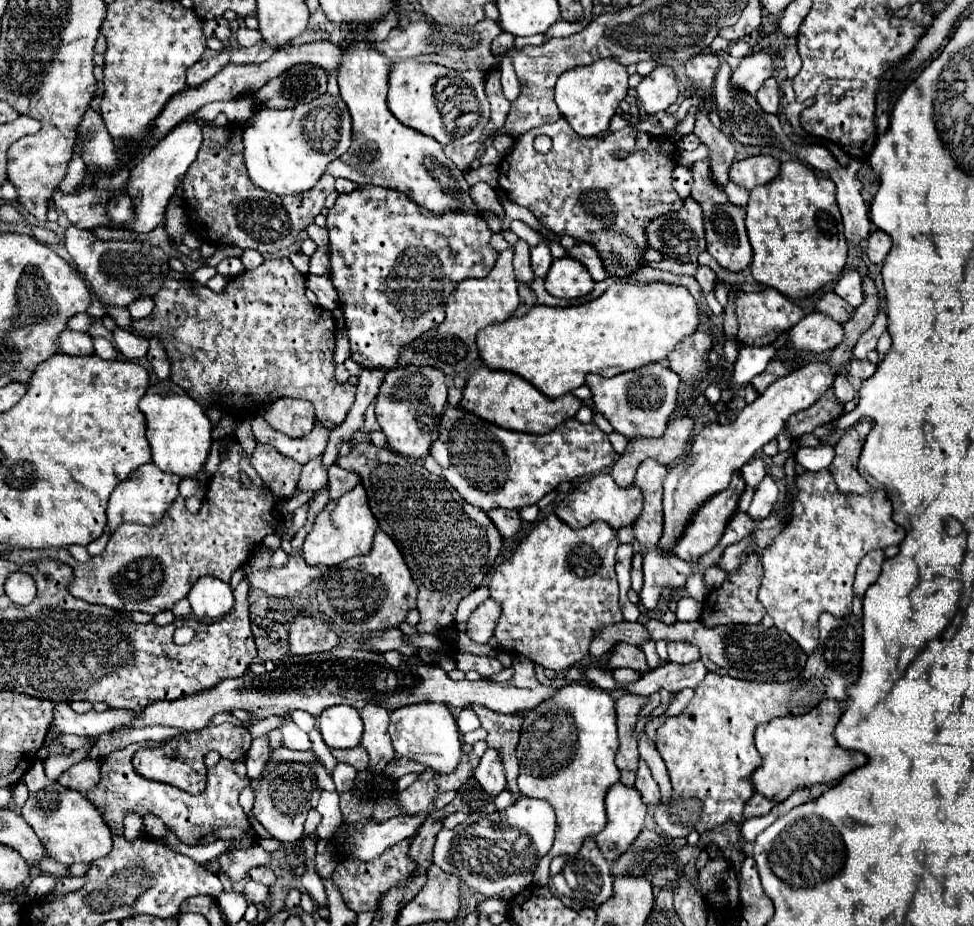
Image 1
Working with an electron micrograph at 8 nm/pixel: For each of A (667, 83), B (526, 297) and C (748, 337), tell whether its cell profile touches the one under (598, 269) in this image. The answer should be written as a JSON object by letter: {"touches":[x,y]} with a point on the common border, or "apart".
{"A":"apart","B":"apart","C":"apart"}

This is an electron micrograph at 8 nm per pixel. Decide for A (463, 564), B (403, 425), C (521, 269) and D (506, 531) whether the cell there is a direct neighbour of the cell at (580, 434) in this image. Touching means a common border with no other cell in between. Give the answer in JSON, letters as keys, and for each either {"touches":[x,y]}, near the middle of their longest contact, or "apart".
{"A":{"touches":[463,497]},"B":{"touches":[440,429]},"C":"apart","D":{"touches":[503,508]}}

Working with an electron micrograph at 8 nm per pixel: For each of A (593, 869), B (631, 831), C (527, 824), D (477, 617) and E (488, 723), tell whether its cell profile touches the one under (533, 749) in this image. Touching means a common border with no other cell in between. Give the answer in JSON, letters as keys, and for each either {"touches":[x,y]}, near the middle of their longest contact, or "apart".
{"A":{"touches":[566,854]},"B":{"touches":[605,809]},"C":{"touches":[554,815]},"D":"apart","E":{"touches":[517,758]}}

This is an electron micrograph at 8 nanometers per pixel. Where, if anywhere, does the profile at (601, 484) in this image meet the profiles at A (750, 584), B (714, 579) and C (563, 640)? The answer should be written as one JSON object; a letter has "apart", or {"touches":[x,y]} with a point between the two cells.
{"A":"apart","B":"apart","C":{"touches":[584,526]}}

